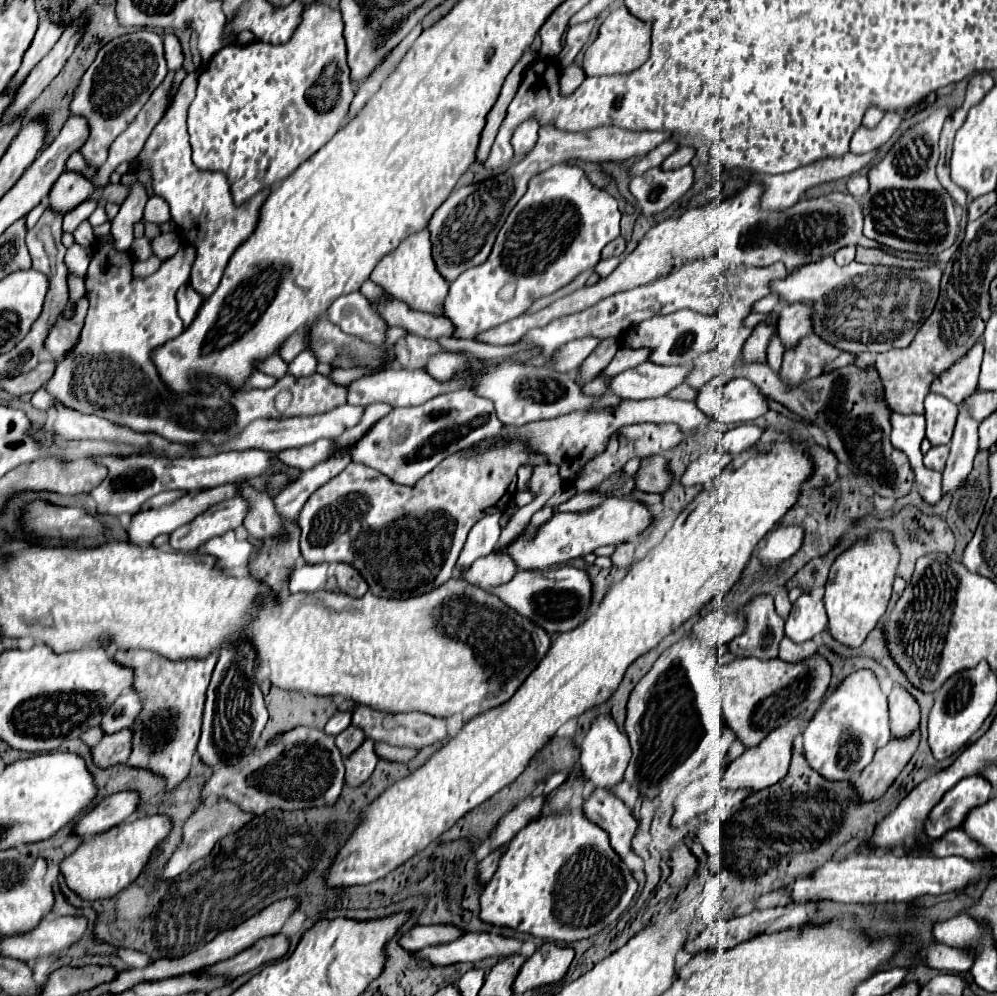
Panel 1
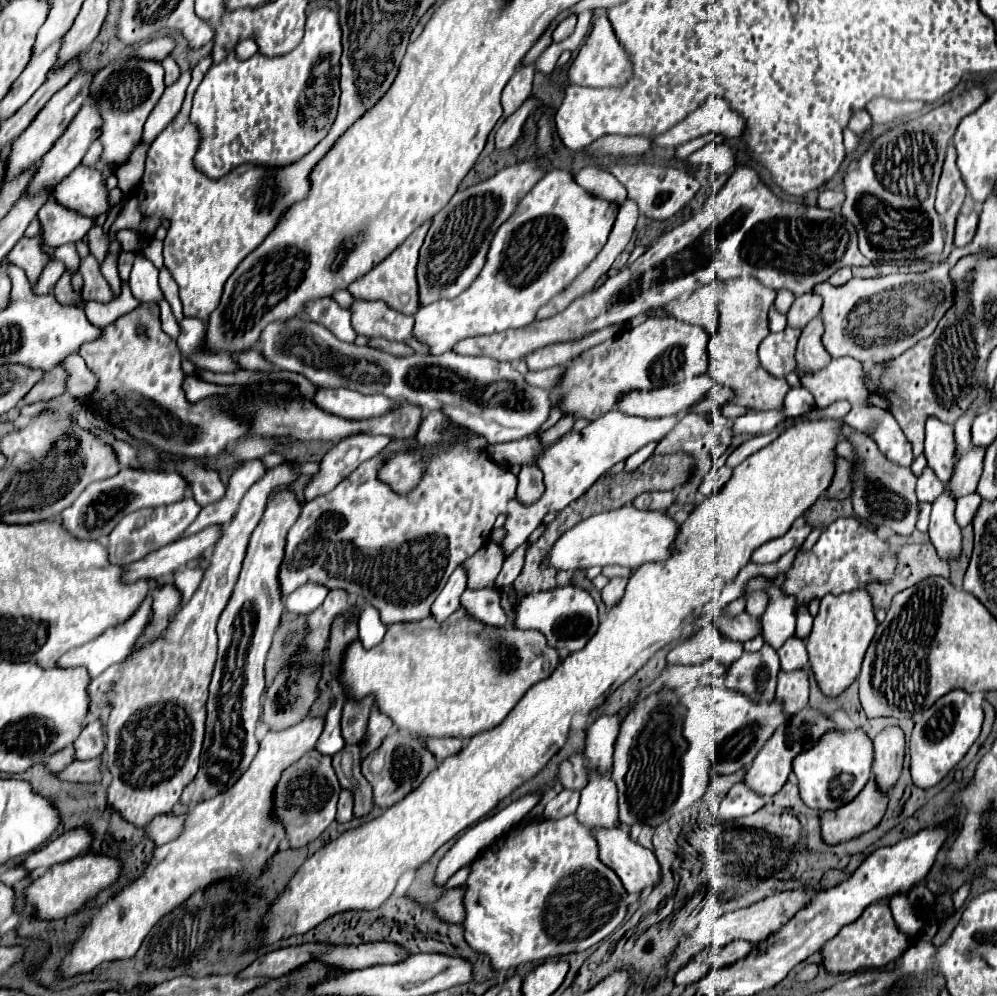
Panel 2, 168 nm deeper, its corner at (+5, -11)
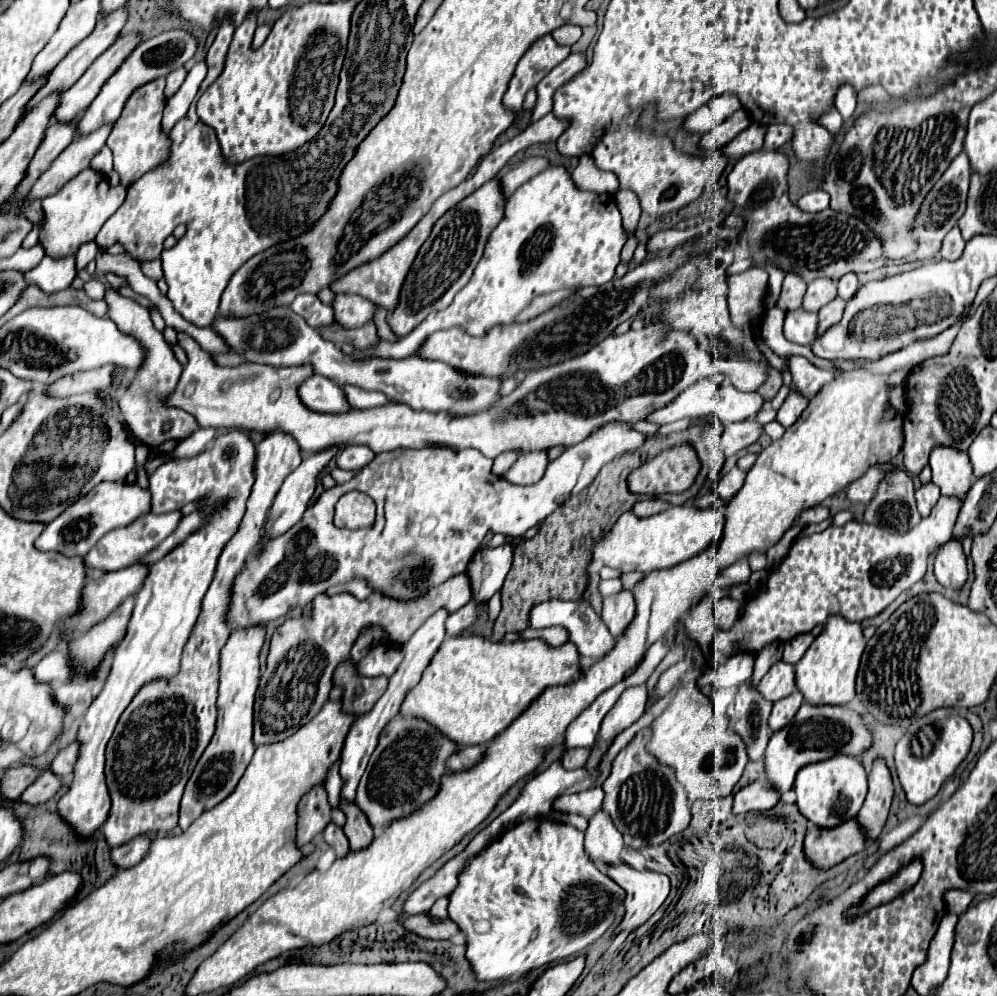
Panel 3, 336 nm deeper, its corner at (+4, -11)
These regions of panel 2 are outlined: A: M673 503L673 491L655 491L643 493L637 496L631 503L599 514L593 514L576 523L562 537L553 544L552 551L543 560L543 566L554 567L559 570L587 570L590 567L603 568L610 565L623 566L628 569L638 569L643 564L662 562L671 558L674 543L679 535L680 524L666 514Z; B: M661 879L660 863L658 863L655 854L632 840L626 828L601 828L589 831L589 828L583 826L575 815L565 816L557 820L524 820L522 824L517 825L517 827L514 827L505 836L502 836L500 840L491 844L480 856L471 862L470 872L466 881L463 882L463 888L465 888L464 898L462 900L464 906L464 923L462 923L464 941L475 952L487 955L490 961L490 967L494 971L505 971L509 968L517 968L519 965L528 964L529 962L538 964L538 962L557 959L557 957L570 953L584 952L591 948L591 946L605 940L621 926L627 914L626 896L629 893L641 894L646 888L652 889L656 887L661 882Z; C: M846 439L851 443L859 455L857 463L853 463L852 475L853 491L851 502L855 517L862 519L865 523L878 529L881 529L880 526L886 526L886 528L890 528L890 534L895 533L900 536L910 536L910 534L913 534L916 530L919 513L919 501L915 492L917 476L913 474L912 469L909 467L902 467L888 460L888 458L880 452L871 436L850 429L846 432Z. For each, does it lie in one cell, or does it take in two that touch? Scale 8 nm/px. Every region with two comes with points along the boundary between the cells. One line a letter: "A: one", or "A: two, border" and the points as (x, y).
A: two, border (631, 502), (639, 509), (665, 511)
B: two, border (593, 831), (599, 858), (619, 878), (623, 888), (628, 893)
C: one

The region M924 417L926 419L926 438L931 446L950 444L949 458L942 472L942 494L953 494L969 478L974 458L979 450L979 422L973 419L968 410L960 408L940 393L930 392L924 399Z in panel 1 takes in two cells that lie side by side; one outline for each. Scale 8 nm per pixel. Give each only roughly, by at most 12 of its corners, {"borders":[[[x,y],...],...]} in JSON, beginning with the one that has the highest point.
{"borders":[[[940,393],[924,399],[926,438],[950,444],[960,407]],[[960,408],[942,472],[942,494],[969,478],[979,422]]]}

